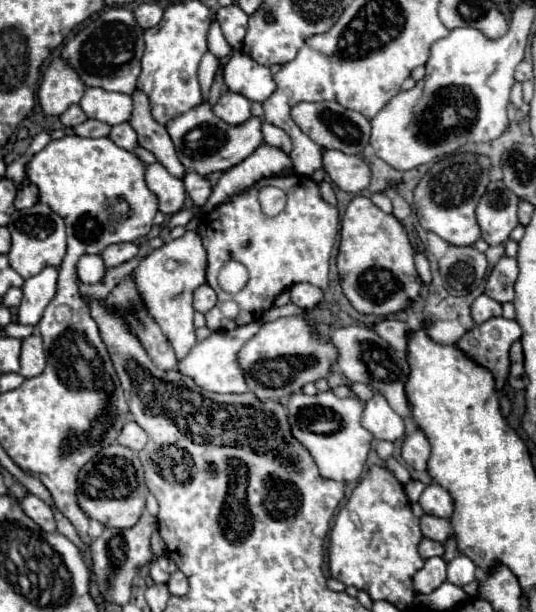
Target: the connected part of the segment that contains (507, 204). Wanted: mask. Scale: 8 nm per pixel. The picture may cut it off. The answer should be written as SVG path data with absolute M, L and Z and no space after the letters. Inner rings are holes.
M502 181L488 185L488 191L476 207L482 239L488 245L500 245L510 237L512 229L518 225L516 205L518 197L510 193Z

